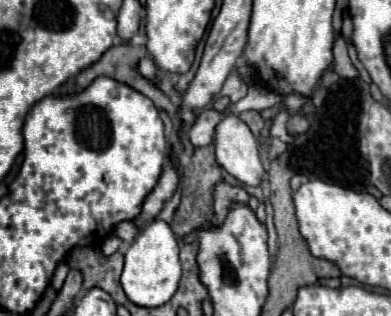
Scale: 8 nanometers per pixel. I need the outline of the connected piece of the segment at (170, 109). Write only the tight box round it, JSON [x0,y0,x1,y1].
[76,41,195,156]

